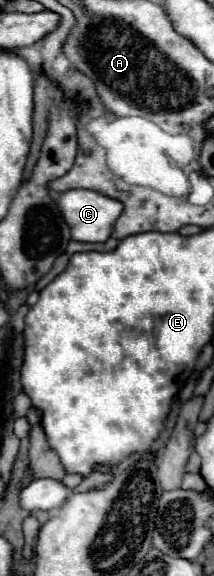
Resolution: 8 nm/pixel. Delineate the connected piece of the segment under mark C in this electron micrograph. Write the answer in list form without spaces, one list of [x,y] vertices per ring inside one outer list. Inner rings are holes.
[[[89,189],[65,191],[57,205],[71,227],[71,237],[85,243],[105,243],[123,211],[117,199],[109,199],[107,195]]]

